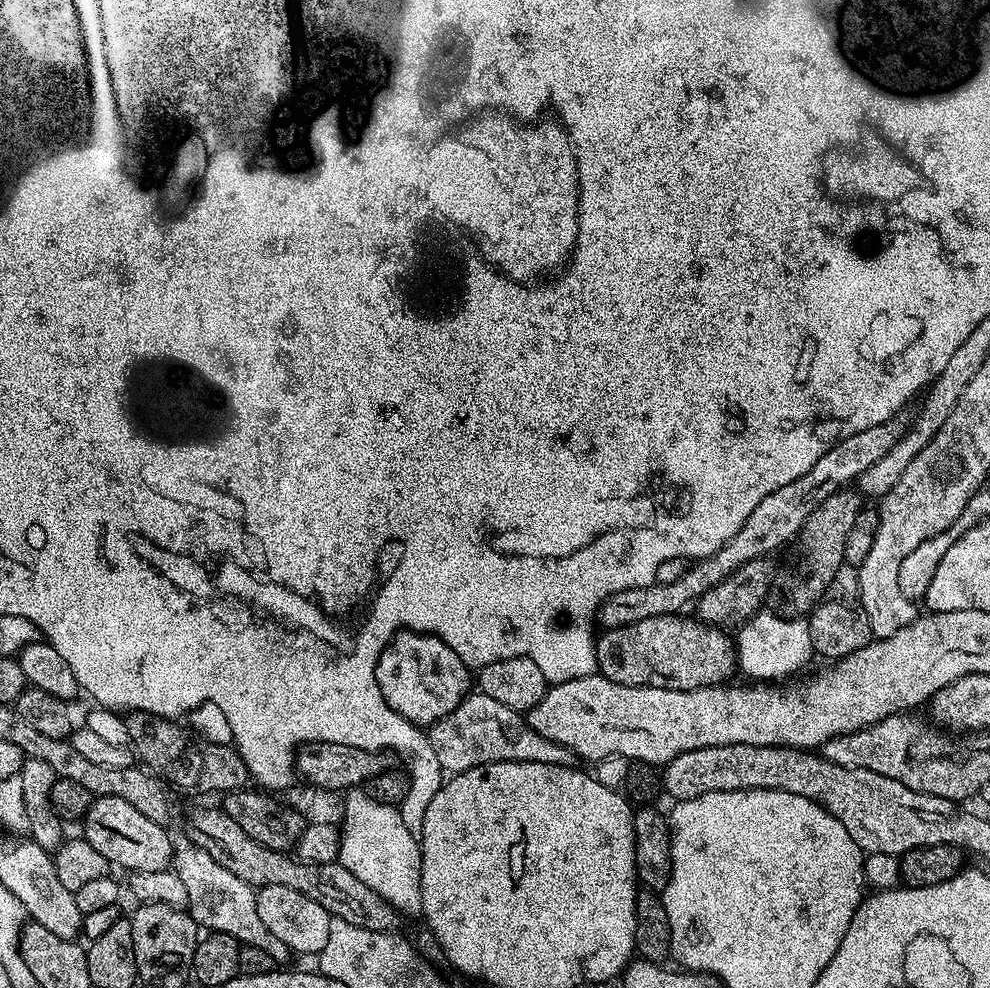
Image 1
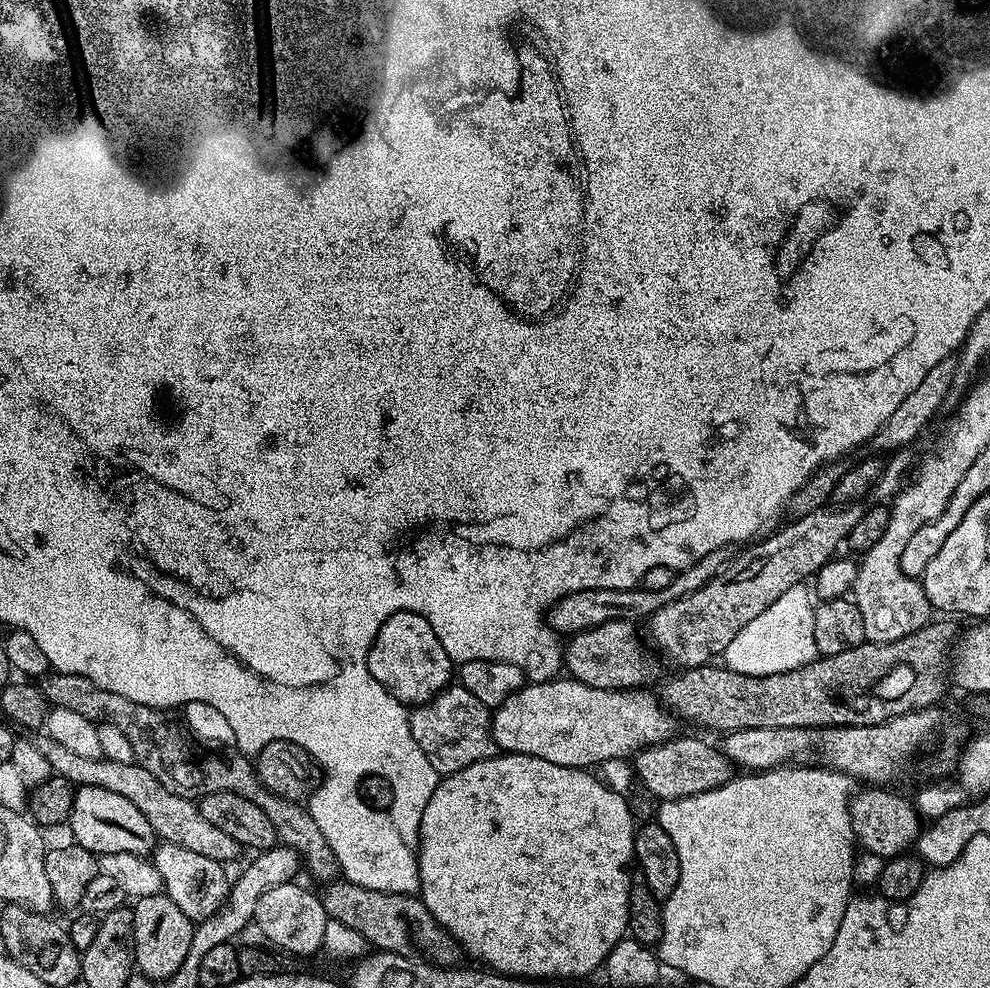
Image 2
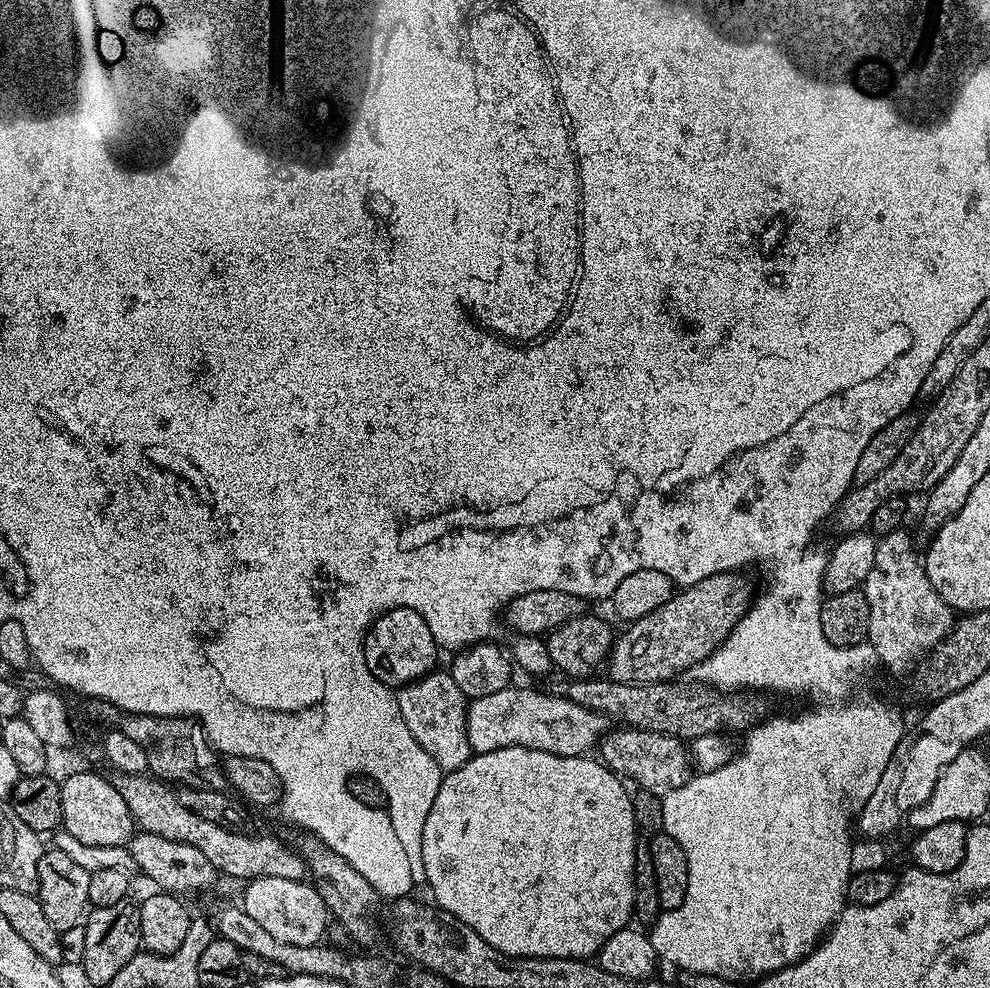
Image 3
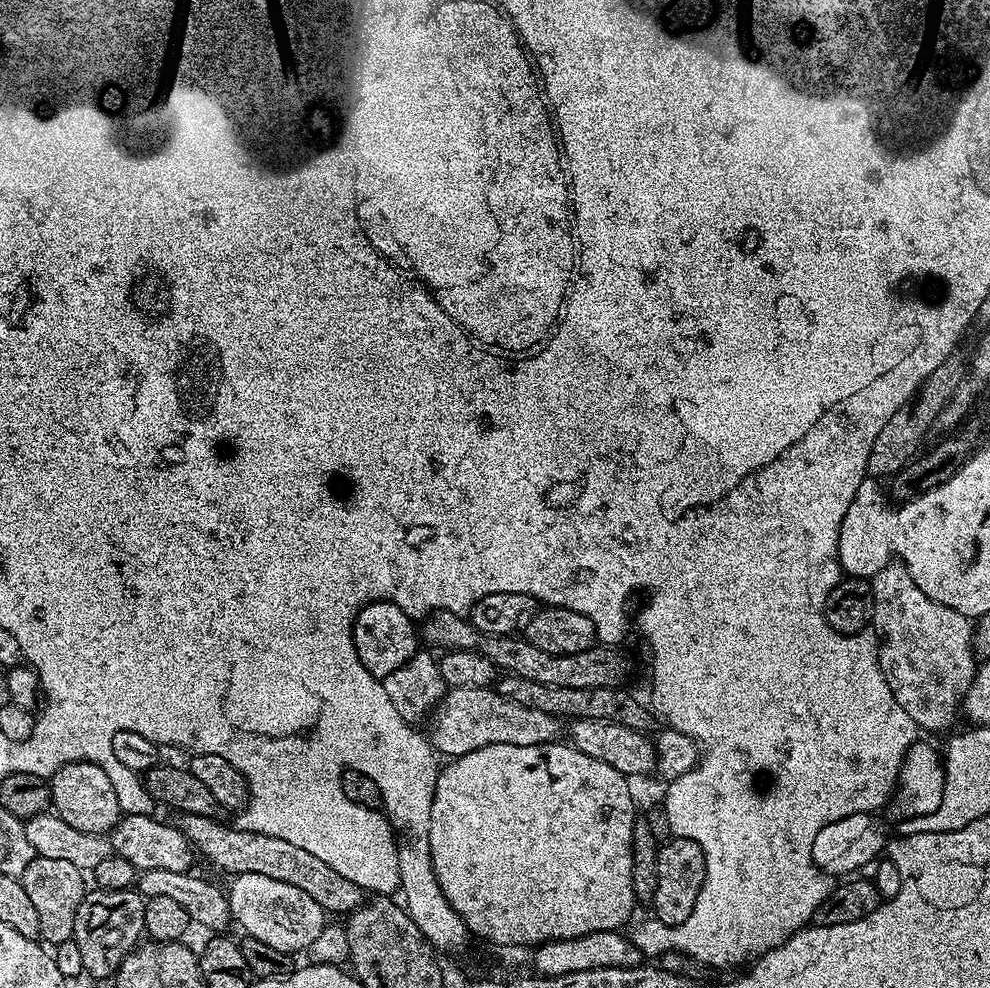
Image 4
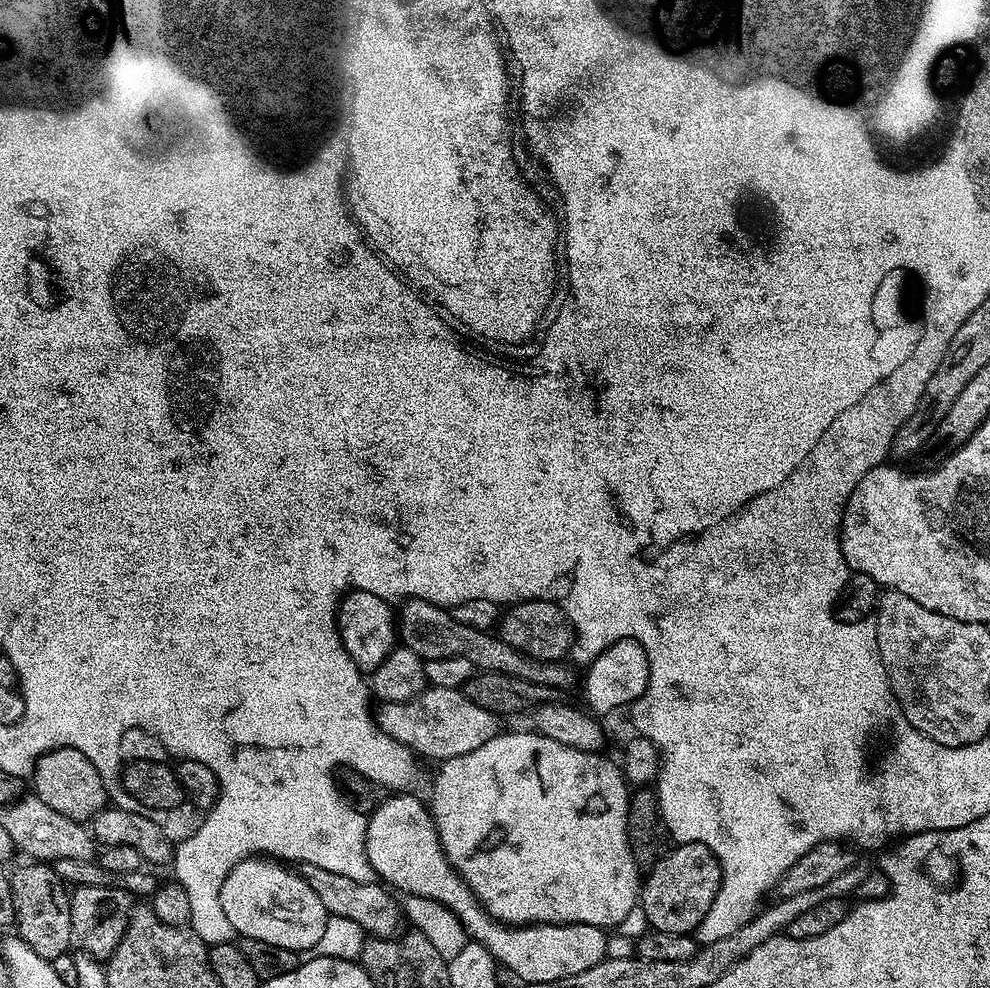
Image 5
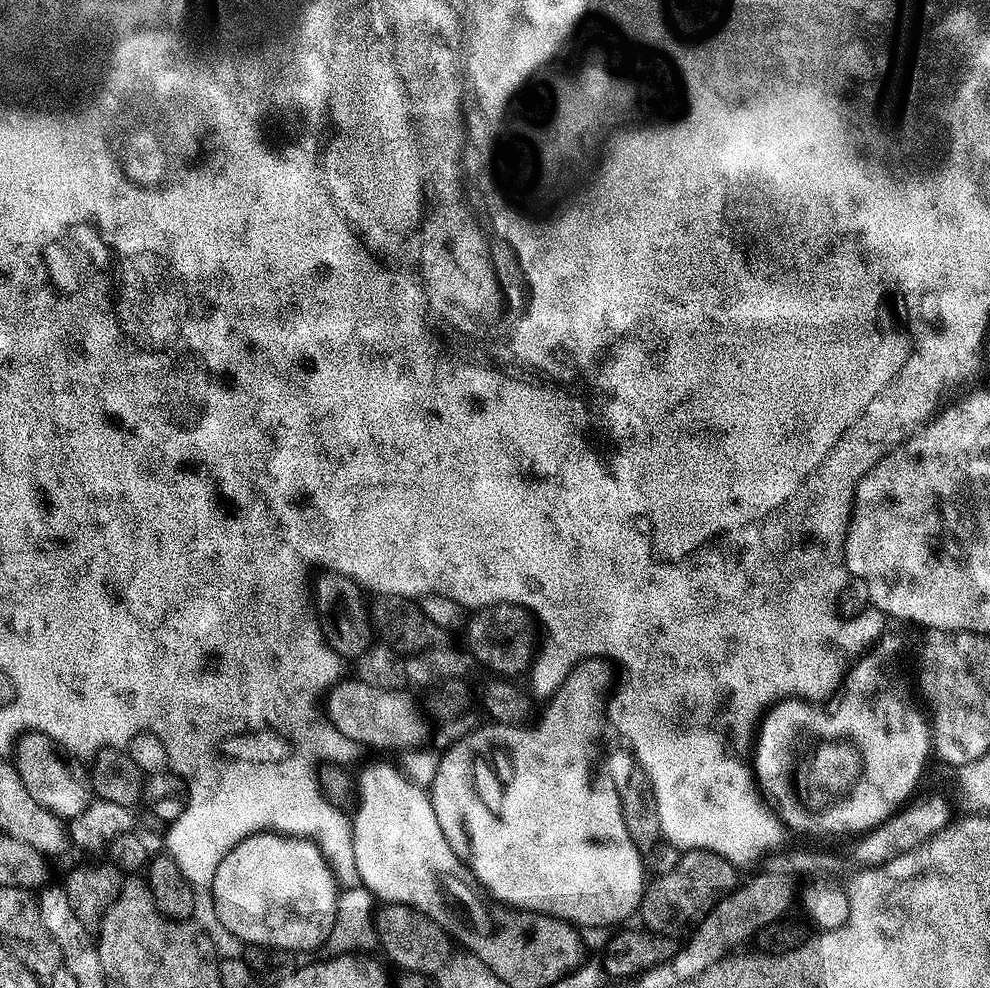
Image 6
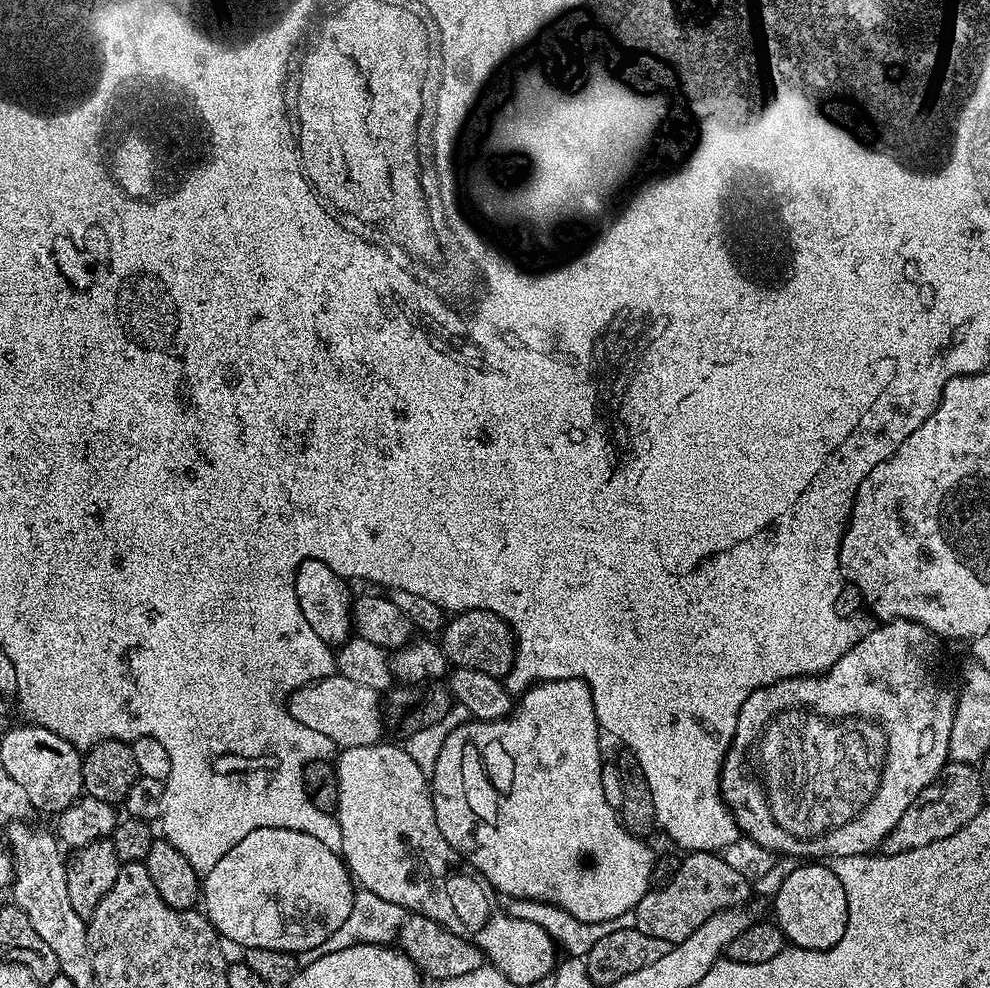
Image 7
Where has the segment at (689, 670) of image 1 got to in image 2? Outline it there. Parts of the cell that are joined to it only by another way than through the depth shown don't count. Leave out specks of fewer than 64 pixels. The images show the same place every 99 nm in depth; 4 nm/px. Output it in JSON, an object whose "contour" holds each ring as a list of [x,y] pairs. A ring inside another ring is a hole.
{"contour":[[[619,620],[602,622],[602,626],[575,633],[562,652],[562,664],[567,675],[586,686],[617,690],[636,690],[648,686],[651,680],[659,681],[661,661],[655,655],[648,656],[636,628],[633,621]]]}

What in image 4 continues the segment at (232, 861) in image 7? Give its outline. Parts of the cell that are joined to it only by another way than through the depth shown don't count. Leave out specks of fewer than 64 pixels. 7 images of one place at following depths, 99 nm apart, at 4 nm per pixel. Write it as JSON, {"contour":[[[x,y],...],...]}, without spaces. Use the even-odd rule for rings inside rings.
{"contour":[[[242,874],[231,883],[232,889],[229,887],[226,895],[233,921],[240,923],[247,935],[258,938],[258,942],[266,942],[266,946],[274,946],[274,950],[299,954],[322,934],[326,913],[310,894],[302,894],[298,886],[266,878],[266,874]]]}

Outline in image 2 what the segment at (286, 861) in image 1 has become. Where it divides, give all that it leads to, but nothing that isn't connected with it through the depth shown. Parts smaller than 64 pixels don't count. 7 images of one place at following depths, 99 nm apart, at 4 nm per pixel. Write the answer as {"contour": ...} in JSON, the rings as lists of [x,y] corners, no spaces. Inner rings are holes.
{"contour":[[[337,878],[325,888],[328,889],[322,892],[322,899],[328,919],[342,922],[342,926],[350,926],[350,930],[358,930],[373,949],[411,956],[440,968],[450,968],[457,963],[455,938],[436,921],[434,914],[430,914],[419,895],[379,892],[352,884],[345,878]]]}

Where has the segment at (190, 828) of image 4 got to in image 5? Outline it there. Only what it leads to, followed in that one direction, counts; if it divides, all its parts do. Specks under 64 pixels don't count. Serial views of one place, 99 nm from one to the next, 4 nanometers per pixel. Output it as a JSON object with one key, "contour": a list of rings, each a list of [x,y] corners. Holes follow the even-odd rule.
{"contour":[[[301,864],[298,871],[304,881],[322,898],[322,906],[328,911],[329,916],[350,918],[350,922],[358,922],[362,930],[372,938],[392,938],[401,931],[402,904],[395,900],[393,893],[383,883],[360,881],[342,874],[330,874],[322,866]],[[392,895],[392,896],[391,896]],[[400,928],[400,929],[399,929]]]}

